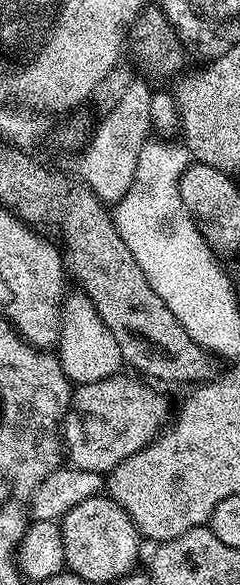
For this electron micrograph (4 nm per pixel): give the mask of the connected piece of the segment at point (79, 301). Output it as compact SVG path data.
M72 290L73 293L64 294L61 309L61 333L57 344L59 364L65 378L72 385L96 383L116 374L124 366L121 349L117 349L117 340L113 333L105 329L97 309L93 309L93 301L84 291Z

